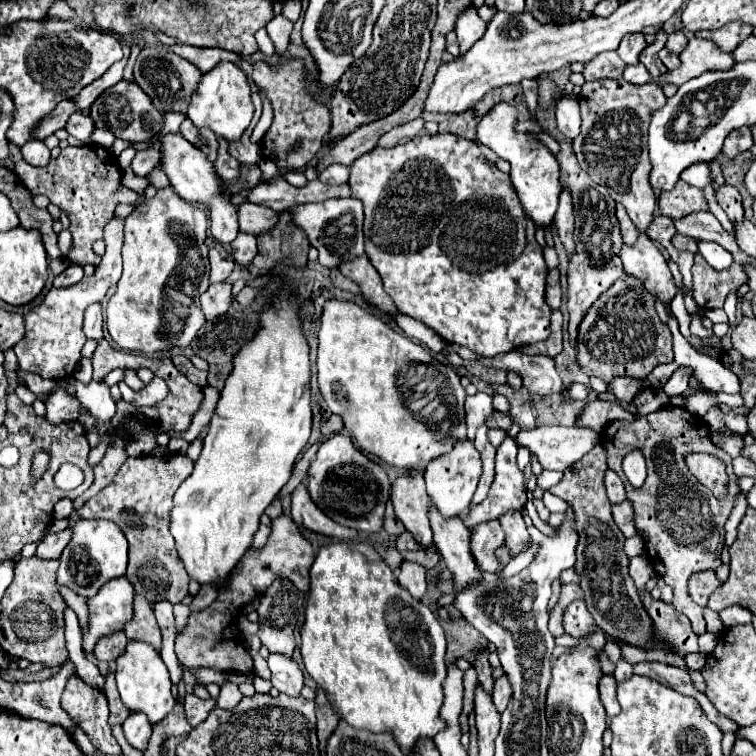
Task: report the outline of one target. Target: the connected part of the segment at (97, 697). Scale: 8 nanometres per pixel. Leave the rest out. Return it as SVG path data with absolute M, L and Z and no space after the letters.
M70 676L60 698L66 714L80 726L90 742L104 754L121 754L108 724L108 702L106 696L92 686L84 684L78 676Z

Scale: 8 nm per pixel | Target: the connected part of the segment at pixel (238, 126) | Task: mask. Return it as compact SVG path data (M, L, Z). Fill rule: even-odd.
M220 62L210 72L202 74L188 106L188 118L194 122L194 126L200 126L200 128L206 126L214 130L216 136L222 136L228 142L240 140L242 132L248 128L252 120L252 114L254 114L254 104L250 98L248 78L240 70L240 66L232 62Z

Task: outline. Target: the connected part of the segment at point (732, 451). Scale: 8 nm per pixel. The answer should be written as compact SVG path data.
M720 434L720 438L724 438L724 450L734 458L734 456L740 456L740 448L744 446L742 442L742 436L734 434L734 436L726 436L726 434Z

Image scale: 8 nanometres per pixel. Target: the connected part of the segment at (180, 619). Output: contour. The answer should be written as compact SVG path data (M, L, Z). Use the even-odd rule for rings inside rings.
M176 604L176 606L174 606L174 618L176 618L176 630L178 630L178 634L180 634L182 628L186 626L188 616L190 616L190 610L188 610L186 604Z

